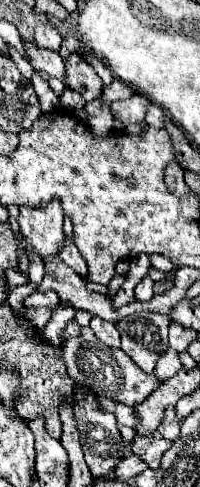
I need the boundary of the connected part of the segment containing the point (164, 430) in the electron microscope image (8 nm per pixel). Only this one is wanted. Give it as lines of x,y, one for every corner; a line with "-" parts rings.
166,408
164,412
164,422
158,430
162,434
162,438
166,440
176,440
178,438
178,432
180,432
180,424
176,420
176,414
174,414
174,408

